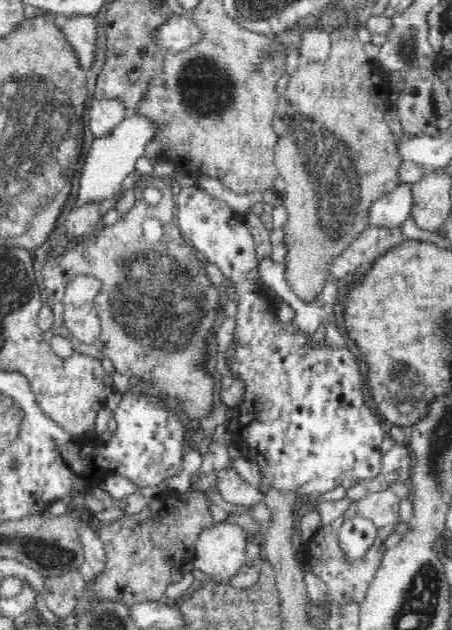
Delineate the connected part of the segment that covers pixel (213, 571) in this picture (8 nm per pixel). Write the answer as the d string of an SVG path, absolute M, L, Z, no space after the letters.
M237 523L213 524L199 534L191 552L193 566L213 578L214 584L226 583L246 562L248 534Z

